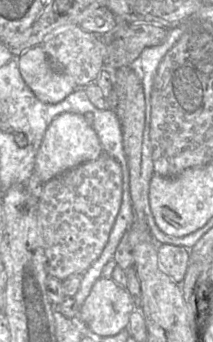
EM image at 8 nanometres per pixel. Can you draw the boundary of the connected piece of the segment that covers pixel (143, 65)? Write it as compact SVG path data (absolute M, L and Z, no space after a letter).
M187 19L176 27L169 29L166 38L161 44L143 49L135 61L135 66L139 70L139 79L145 99L151 98L152 85L160 61L179 40L189 24L190 19Z

